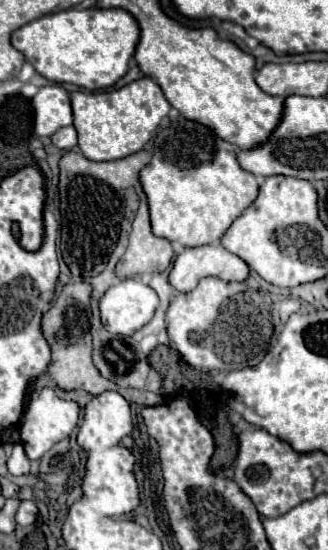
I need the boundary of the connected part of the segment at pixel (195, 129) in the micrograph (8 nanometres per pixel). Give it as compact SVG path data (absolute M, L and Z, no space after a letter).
M183 117L157 129L151 143L151 161L139 171L139 181L149 203L151 227L157 237L177 241L183 247L209 245L221 239L221 231L225 231L225 227L229 227L229 223L233 223L233 219L253 203L259 187L259 179L253 173L243 171L237 163L235 151L237 147L233 143L217 137L209 127Z

